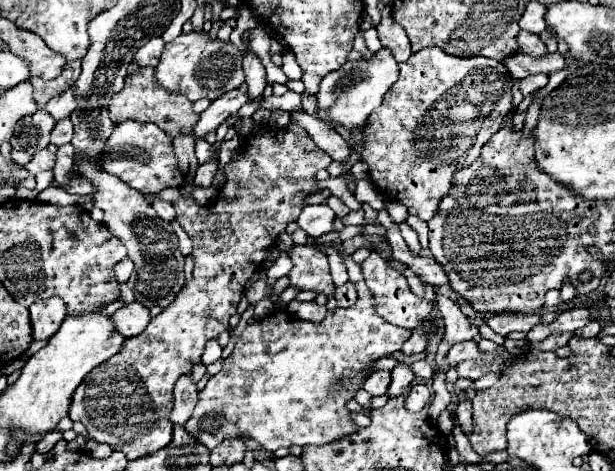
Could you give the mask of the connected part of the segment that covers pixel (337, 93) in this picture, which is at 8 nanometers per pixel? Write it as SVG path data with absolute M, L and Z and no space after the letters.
M382 47L378 53L374 53L370 59L360 61L346 61L340 69L328 73L322 79L320 91L318 91L318 119L326 123L342 123L346 129L354 129L366 123L366 119L372 115L376 107L380 107L384 95L398 79L398 61L394 59L392 51Z

